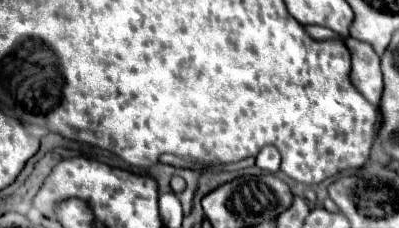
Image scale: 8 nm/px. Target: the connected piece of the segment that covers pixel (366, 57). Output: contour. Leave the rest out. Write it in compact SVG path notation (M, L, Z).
M347 38L347 48L353 60L353 70L351 70L353 86L373 106L379 106L381 94L383 94L383 76L381 76L381 64L377 54L369 44L359 42L355 38Z

